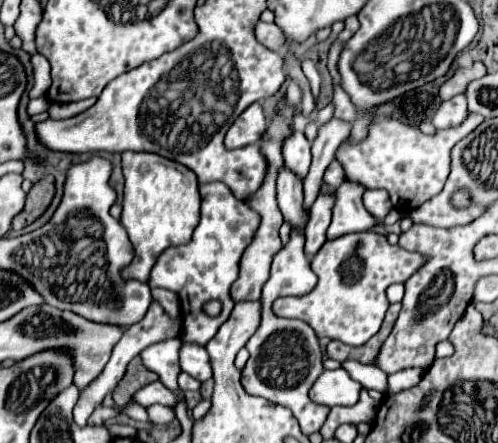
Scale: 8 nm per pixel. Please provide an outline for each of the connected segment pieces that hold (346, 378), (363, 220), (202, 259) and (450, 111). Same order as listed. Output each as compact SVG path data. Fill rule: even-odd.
M344 368L324 370L310 388L310 398L324 406L352 406L358 402L360 384Z
M344 182L336 190L336 206L332 210L332 224L326 230L328 240L376 226L376 218L370 216L362 204L362 192L364 188L354 182Z
M222 182L198 184L198 188L202 198L200 224L196 226L192 240L180 248L168 248L166 252L162 252L156 266L152 268L148 284L150 288L166 288L180 296L184 316L184 330L180 340L204 346L210 338L214 338L214 334L234 308L234 302L230 298L230 286L238 278L240 258L254 240L260 218L244 200L238 200L232 194L232 190ZM208 300L222 302L222 312L214 318L210 318L204 312L204 304Z
M464 94L462 96L454 96L450 100L444 100L438 106L438 110L434 112L432 124L436 128L452 128L452 126L462 124L462 120L466 118L466 114L468 114L468 108L466 108Z

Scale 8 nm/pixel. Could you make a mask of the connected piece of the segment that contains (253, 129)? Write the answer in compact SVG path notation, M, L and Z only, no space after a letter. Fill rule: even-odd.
M256 102L252 106L248 106L236 118L236 122L230 126L230 130L228 130L226 138L224 138L224 146L228 150L236 150L236 148L254 144L254 142L258 142L264 136L266 128L268 128L268 124L266 124L262 106Z

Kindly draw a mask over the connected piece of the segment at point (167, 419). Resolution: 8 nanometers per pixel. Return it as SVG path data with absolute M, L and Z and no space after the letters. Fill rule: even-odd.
M152 404L152 406L146 408L146 412L148 412L148 418L154 424L158 424L158 426L166 426L166 424L170 424L174 420L174 410L170 406L156 406L156 404Z

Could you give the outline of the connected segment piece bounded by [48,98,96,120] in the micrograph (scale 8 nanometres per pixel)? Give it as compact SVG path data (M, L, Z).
M96 98L82 100L82 102L72 102L72 104L50 104L48 114L50 114L52 120L66 120L66 118L72 118L72 116L88 110L94 102L96 102Z

